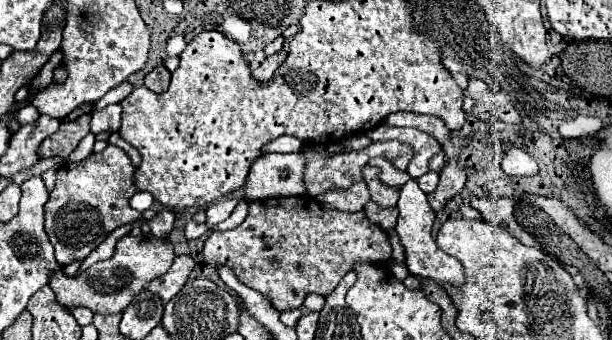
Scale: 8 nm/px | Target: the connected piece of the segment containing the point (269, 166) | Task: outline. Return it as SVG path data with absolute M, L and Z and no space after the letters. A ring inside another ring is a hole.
M267 153L257 157L243 185L243 197L251 201L303 193L303 157L299 153Z

